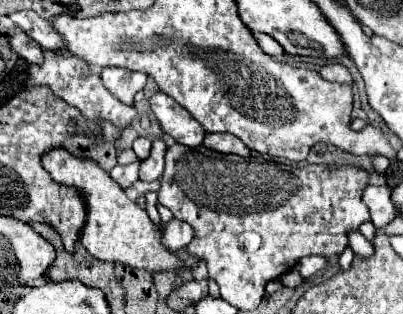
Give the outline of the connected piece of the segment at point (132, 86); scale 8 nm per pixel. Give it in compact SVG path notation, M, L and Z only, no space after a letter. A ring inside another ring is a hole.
M103 68L101 72L103 86L123 104L133 104L133 96L143 90L147 74L143 72L131 72L125 68Z

